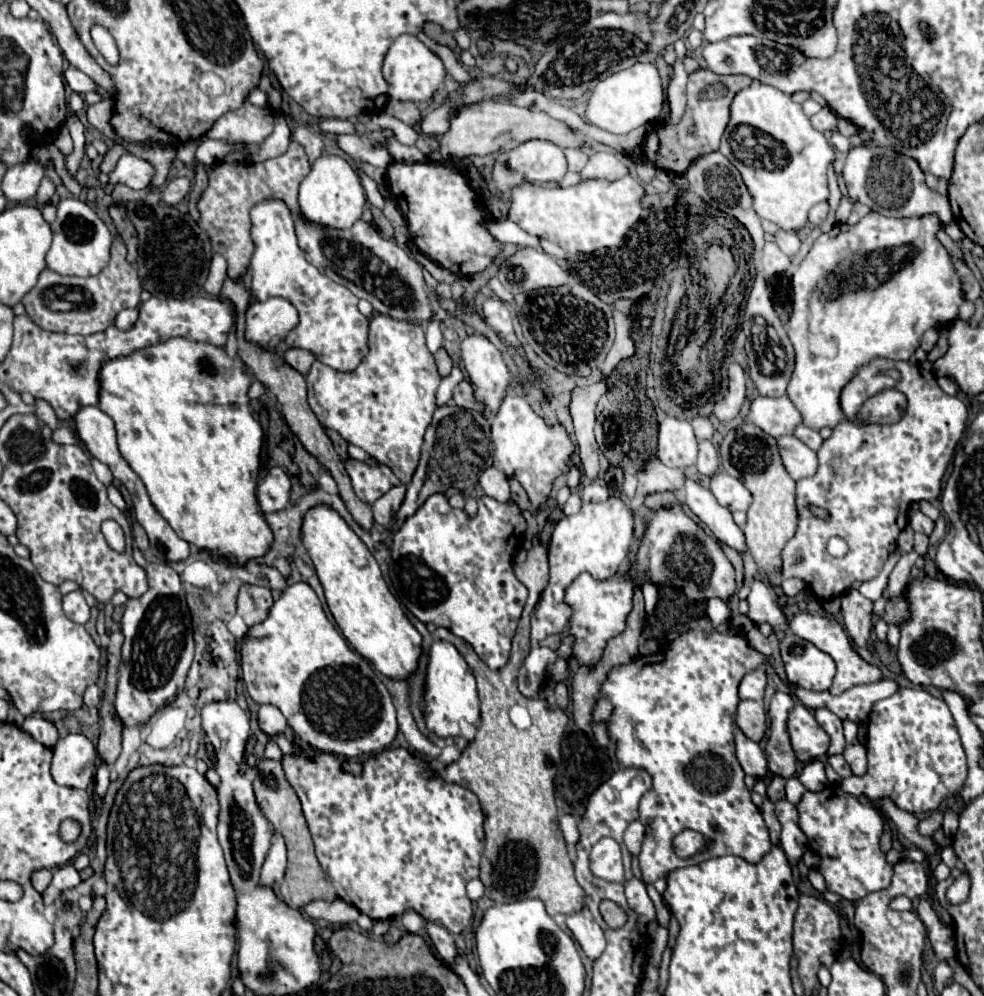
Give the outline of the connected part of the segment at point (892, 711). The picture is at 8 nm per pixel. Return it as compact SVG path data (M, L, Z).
M899 688L893 696L873 704L867 724L867 772L863 776L849 776L841 780L841 788L853 796L867 796L871 802L891 798L893 804L911 814L937 810L939 804L961 792L967 780L967 756L945 700L937 700L923 688Z

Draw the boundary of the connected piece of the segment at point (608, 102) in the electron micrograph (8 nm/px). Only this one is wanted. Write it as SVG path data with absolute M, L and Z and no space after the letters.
M635 64L617 74L605 76L595 86L589 102L587 102L587 118L591 124L613 132L627 134L639 126L645 126L659 118L663 110L663 82L653 64Z

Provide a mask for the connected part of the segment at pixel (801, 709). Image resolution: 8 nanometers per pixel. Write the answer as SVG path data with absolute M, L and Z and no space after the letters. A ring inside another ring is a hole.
M797 704L789 714L789 736L799 762L811 762L827 754L829 736L817 724L813 712L803 704Z

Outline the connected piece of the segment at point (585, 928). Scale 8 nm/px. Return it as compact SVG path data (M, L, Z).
M583 908L583 910L567 916L567 928L573 932L573 936L581 944L583 952L591 960L601 956L601 952L605 950L605 936L603 936L601 926L593 920L589 908Z

